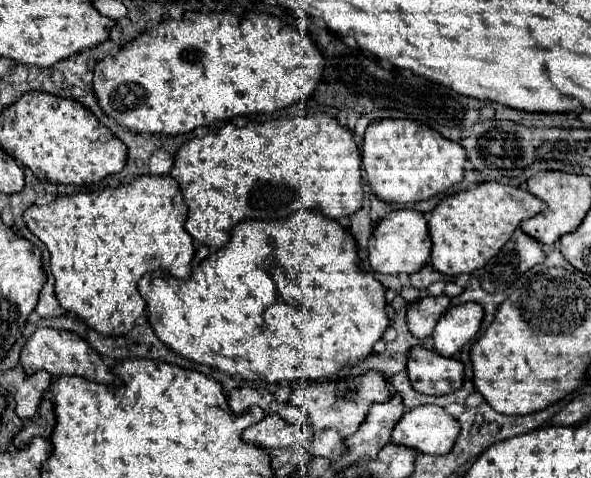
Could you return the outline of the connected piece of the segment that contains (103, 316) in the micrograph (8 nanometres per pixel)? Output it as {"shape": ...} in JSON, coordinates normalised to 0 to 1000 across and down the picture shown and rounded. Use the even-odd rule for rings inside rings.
{"shape":[[[237,366],[223,383],[179,391],[149,404],[102,408],[81,429],[54,429],[41,446],[47,479],[81,517],[85,559],[95,584],[95,621],[102,638],[139,663],[173,701],[210,701],[244,651],[244,626],[234,613],[234,588],[247,567],[274,563],[294,579],[321,579],[328,542],[328,500],[311,479],[315,425],[301,379],[288,366]]]}

